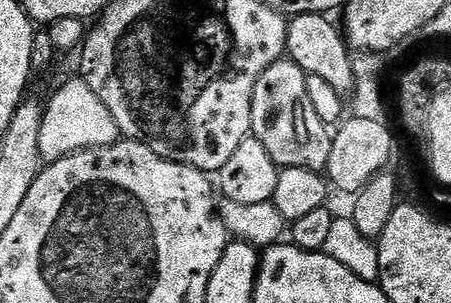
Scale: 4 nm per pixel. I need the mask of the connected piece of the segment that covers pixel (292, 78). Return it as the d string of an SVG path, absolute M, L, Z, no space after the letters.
M280 60L273 63L257 80L253 88L253 100L251 101L251 134L265 144L265 152L275 161L280 168L305 168L306 170L326 171L329 164L329 152L331 151L332 131L313 112L313 104L309 101L309 92L305 92L305 80L307 75L303 73L297 63L290 60Z

